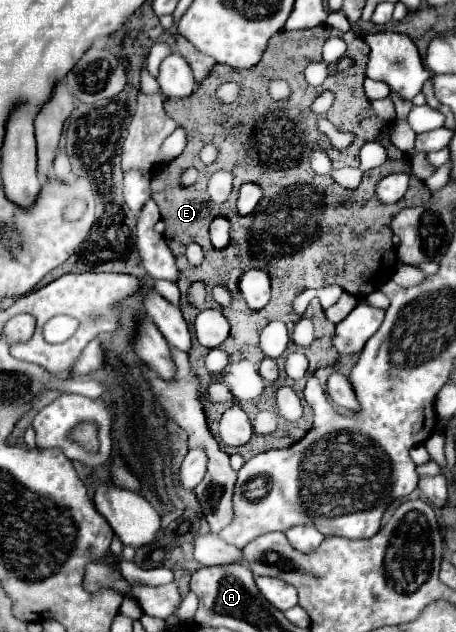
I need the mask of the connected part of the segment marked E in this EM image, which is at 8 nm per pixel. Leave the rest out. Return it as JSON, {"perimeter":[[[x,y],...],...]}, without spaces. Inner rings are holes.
{"perimeter":[[[326,24],[310,28],[308,36],[304,36],[304,32],[278,32],[276,36],[272,36],[262,60],[254,68],[234,70],[234,68],[216,64],[212,74],[196,88],[196,92],[192,92],[186,98],[168,98],[164,102],[166,114],[186,130],[188,146],[178,158],[174,158],[172,162],[168,162],[156,172],[156,180],[152,180],[152,200],[160,206],[162,220],[166,222],[164,238],[172,254],[176,256],[176,266],[180,272],[178,288],[182,292],[182,312],[184,312],[184,320],[188,322],[188,328],[194,330],[194,318],[196,318],[196,308],[186,302],[186,288],[190,288],[192,282],[202,280],[206,286],[226,284],[230,286],[234,296],[232,304],[226,310],[228,322],[232,326],[232,334],[226,338],[226,342],[220,344],[220,348],[226,350],[226,354],[230,356],[228,368],[220,374],[206,372],[204,356],[208,354],[208,350],[202,348],[200,344],[196,344],[198,350],[188,352],[190,366],[200,382],[200,392],[206,392],[206,384],[210,382],[226,384],[232,396],[238,400],[238,406],[250,418],[254,418],[260,410],[278,410],[274,396],[280,384],[274,386],[272,382],[264,380],[258,374],[258,366],[264,360],[264,352],[260,348],[256,352],[260,330],[272,320],[280,320],[286,326],[294,326],[298,322],[298,314],[294,314],[292,302],[300,292],[308,288],[338,284],[344,292],[354,296],[366,296],[378,290],[384,282],[392,278],[398,264],[394,260],[390,220],[402,208],[422,206],[430,200],[430,190],[426,188],[426,184],[410,174],[408,154],[402,150],[396,150],[390,144],[392,124],[378,120],[366,108],[362,76],[366,76],[364,68],[368,62],[368,52],[370,48],[362,36],[354,34],[352,30],[342,34],[336,28],[330,28]],[[332,36],[338,36],[348,44],[346,56],[352,58],[354,62],[342,74],[334,74],[330,68],[330,76],[326,78],[326,82],[314,88],[304,80],[304,68],[310,62],[322,62],[322,44]],[[270,80],[286,80],[292,88],[290,98],[284,102],[274,102],[268,94]],[[222,82],[236,82],[242,88],[240,98],[230,106],[222,104],[216,98],[216,88]],[[322,90],[332,90],[336,94],[332,108],[326,112],[326,118],[340,132],[356,134],[356,140],[346,150],[336,150],[330,144],[330,140],[316,130],[316,124],[298,124],[298,114],[310,118],[312,114],[310,106]],[[282,106],[290,106],[290,108],[282,108]],[[234,128],[238,128],[240,134],[234,132]],[[370,140],[380,142],[388,150],[388,160],[384,166],[368,170],[364,174],[362,184],[356,190],[352,190],[352,194],[348,194],[350,206],[344,206],[342,204],[344,194],[338,194],[342,192],[342,186],[336,184],[332,176],[314,174],[314,170],[308,164],[308,152],[312,144],[318,142],[320,146],[324,146],[324,150],[332,158],[334,168],[344,168],[344,166],[358,168],[360,148],[362,144]],[[206,144],[214,144],[218,148],[218,158],[216,164],[212,166],[204,166],[200,162],[200,150]],[[242,146],[244,146],[244,152],[242,152]],[[246,154],[248,154],[248,164],[234,166],[234,158],[242,158],[242,156],[246,158]],[[190,166],[196,166],[200,170],[200,180],[194,186],[184,188],[180,186],[178,178]],[[218,170],[228,170],[234,174],[234,188],[228,200],[228,214],[218,214],[220,206],[210,204],[210,198],[206,192],[208,178]],[[394,172],[406,172],[410,176],[410,186],[398,202],[384,204],[376,198],[374,188],[380,182],[380,178]],[[242,182],[258,184],[264,196],[258,204],[258,212],[242,216],[240,220],[240,216],[234,212],[234,206],[236,206],[234,196],[238,188],[242,186]],[[218,216],[228,220],[236,218],[240,224],[236,228],[230,228],[230,246],[222,250],[216,250],[210,244],[210,236],[208,236],[210,222]],[[190,242],[198,242],[206,250],[206,262],[198,268],[190,266],[184,256],[186,246]],[[250,268],[266,270],[272,282],[272,298],[262,310],[250,310],[238,288],[240,276]]]}

